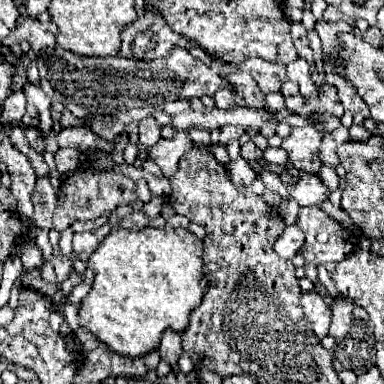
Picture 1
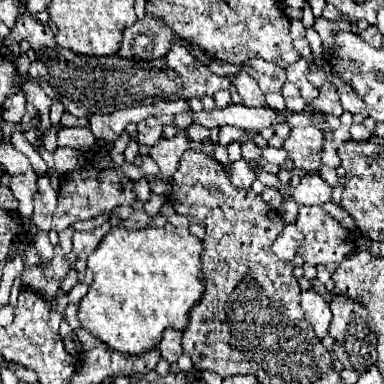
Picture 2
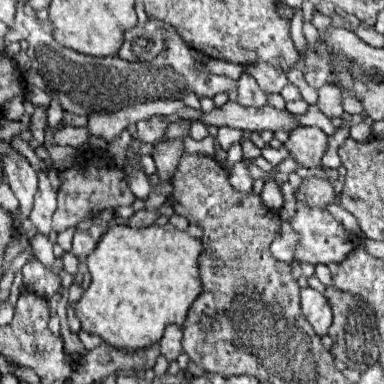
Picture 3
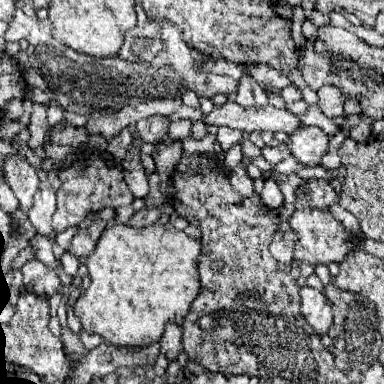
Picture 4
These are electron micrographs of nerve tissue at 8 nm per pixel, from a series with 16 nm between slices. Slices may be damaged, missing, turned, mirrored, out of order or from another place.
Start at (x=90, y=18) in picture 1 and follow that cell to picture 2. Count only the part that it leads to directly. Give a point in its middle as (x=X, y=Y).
(x=93, y=6)

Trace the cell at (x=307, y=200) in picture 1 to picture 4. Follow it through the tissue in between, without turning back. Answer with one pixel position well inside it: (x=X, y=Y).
(x=321, y=195)

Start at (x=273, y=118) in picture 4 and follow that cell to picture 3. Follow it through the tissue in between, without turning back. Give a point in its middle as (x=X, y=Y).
(x=248, y=120)

